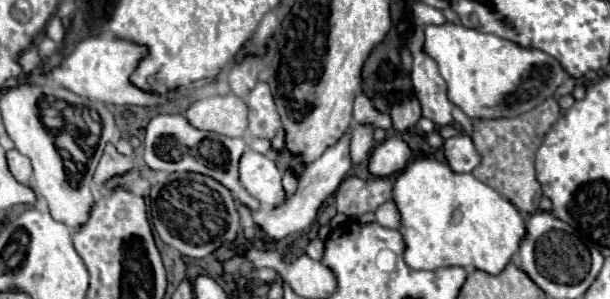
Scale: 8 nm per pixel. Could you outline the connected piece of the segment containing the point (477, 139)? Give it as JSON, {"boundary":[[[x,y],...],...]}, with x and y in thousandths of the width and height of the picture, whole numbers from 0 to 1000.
{"boundary":[[[895,328],[885,355],[875,368],[852,381],[849,395],[784,395],[774,401],[777,441],[774,441],[774,475],[790,522],[790,542],[774,569],[774,582],[787,602],[797,609],[803,629],[813,629],[823,656],[830,656],[852,709],[875,716],[882,702],[882,676],[889,662],[885,615],[879,609],[875,589],[875,515],[882,488],[892,468],[892,448],[902,435],[902,421],[918,395],[918,355],[908,328]]]}

